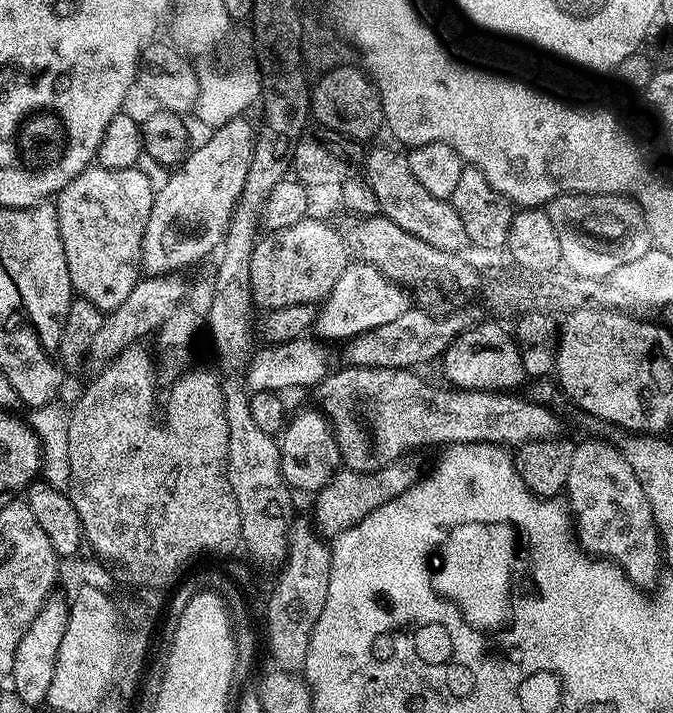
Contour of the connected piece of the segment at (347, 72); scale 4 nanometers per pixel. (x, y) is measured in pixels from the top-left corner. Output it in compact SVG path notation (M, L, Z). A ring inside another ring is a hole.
M337 66L327 69L320 81L310 88L310 116L327 130L349 140L363 142L385 127L384 110L380 101L380 90L376 87L371 75L359 67Z

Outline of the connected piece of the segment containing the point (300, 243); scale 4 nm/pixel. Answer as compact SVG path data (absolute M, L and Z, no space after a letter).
M307 218L257 239L250 258L252 303L257 309L273 310L299 304L316 306L334 290L334 282L338 282L350 256L344 253L339 234L327 227L330 226L323 221Z

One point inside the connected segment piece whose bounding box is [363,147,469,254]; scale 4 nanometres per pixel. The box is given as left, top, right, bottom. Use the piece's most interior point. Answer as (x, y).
(402, 199)

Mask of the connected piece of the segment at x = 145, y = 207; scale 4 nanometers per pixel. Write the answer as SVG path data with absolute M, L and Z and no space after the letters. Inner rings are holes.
M93 166L54 197L58 234L62 234L62 250L66 250L66 270L70 270L73 293L94 305L102 314L109 314L122 306L130 290L134 290L134 286L142 279L142 238L146 234L146 222L150 222L153 195L153 181L139 167L110 170Z

